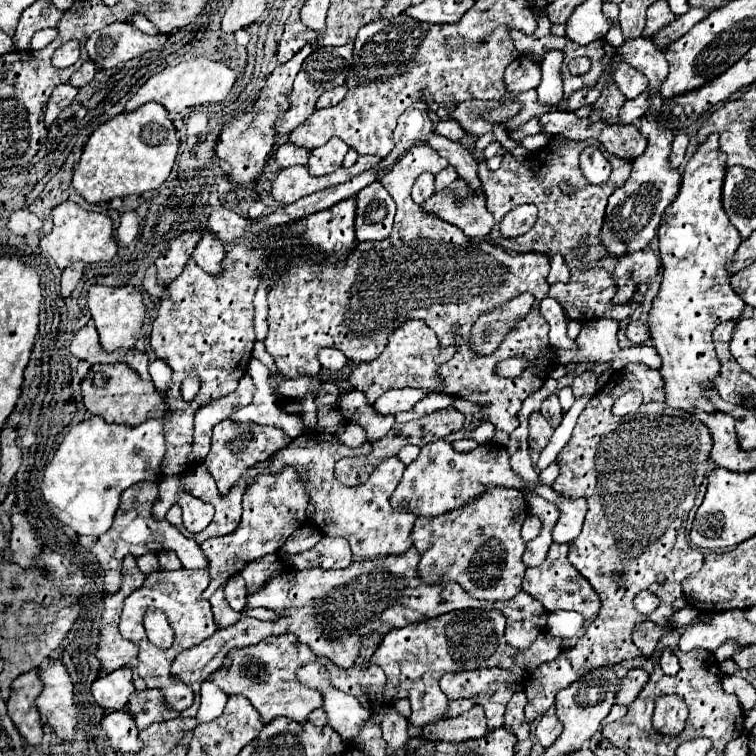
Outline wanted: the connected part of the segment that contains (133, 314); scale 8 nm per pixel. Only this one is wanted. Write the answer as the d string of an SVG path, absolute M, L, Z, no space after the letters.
M92 285L88 291L88 309L92 315L92 321L96 325L100 345L104 351L116 351L116 349L132 349L134 341L140 335L140 327L146 319L146 307L142 293L132 287L106 287L106 285Z

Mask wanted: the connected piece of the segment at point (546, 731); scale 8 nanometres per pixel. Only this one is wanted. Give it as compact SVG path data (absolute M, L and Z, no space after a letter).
M546 713L546 715L540 719L540 723L536 725L534 735L536 735L536 739L538 739L538 743L540 743L542 747L548 747L548 745L552 745L552 743L556 741L556 737L560 735L560 731L562 731L562 727L560 727L558 719L556 719L552 713Z

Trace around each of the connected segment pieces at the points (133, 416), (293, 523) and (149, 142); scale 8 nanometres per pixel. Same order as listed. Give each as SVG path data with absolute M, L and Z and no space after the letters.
M126 363L92 365L82 381L82 397L92 415L100 415L106 423L122 423L128 427L136 427L150 417L160 417L166 411L166 403L160 399L154 385L150 381L142 381Z
M284 467L280 473L260 473L254 477L252 485L248 485L244 497L242 497L242 521L232 535L206 539L200 547L208 559L208 571L210 571L210 585L202 593L204 599L209 600L210 595L218 589L218 585L224 585L232 575L240 573L246 563L264 557L268 553L276 553L284 541L306 521L306 505L308 505L308 491L304 473L294 467Z
M148 103L136 111L120 113L102 123L84 145L80 163L72 175L72 187L88 203L112 201L114 197L142 195L158 189L170 175L178 151L172 121L162 105Z

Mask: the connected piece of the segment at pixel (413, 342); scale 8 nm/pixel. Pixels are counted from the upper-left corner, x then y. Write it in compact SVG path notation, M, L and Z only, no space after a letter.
M406 321L400 329L392 333L380 357L376 357L374 361L356 365L356 369L350 375L350 383L354 389L362 391L370 403L374 403L382 393L390 389L424 387L428 391L440 391L440 377L436 369L452 355L454 355L454 349L440 347L436 333L424 321Z

